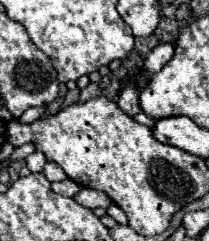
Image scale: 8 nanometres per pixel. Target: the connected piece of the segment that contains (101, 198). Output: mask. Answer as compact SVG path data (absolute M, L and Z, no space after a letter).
M81 188L81 192L73 200L79 202L81 206L85 206L85 208L97 208L97 206L109 208L109 204L111 204L109 196L105 196L99 190L93 190L93 188Z

